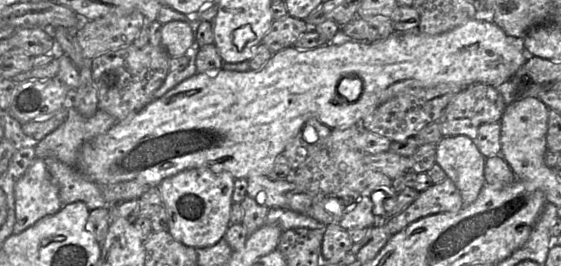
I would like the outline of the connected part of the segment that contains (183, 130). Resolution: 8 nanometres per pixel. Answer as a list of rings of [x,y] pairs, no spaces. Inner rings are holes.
[[[474,18],[451,31],[440,35],[428,35],[418,29],[408,30],[410,38],[402,38],[401,31],[377,42],[352,40],[340,32],[330,43],[320,47],[299,50],[293,46],[273,53],[269,61],[258,71],[211,70],[196,73],[153,100],[139,112],[116,124],[106,133],[86,142],[80,151],[78,168],[90,180],[101,185],[125,181],[139,181],[147,185],[159,185],[165,178],[181,171],[208,168],[214,172],[228,172],[235,179],[270,172],[276,156],[282,154],[288,142],[310,118],[315,118],[331,129],[360,126],[364,117],[378,106],[418,87],[434,87],[456,84],[468,87],[482,83],[499,86],[513,78],[528,59],[522,37],[507,35],[493,21]],[[357,75],[363,83],[361,96],[352,102],[341,98],[337,87],[342,78]]]

